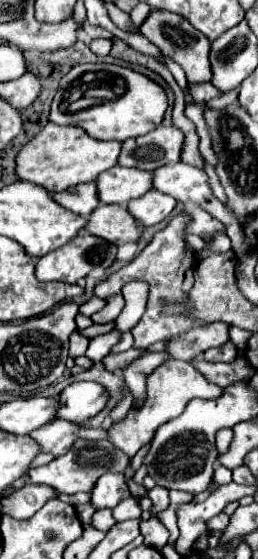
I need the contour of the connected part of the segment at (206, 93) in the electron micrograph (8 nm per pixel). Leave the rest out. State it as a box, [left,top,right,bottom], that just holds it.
[189,81,221,103]

